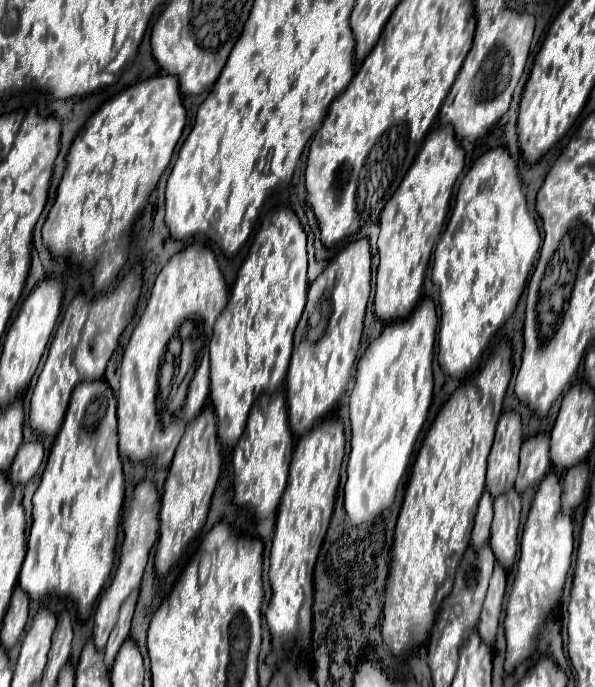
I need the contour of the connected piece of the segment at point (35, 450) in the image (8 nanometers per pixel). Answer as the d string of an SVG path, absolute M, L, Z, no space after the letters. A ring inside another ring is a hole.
M24 442L14 458L10 468L10 478L16 486L24 486L40 468L44 460L44 446L42 442Z

